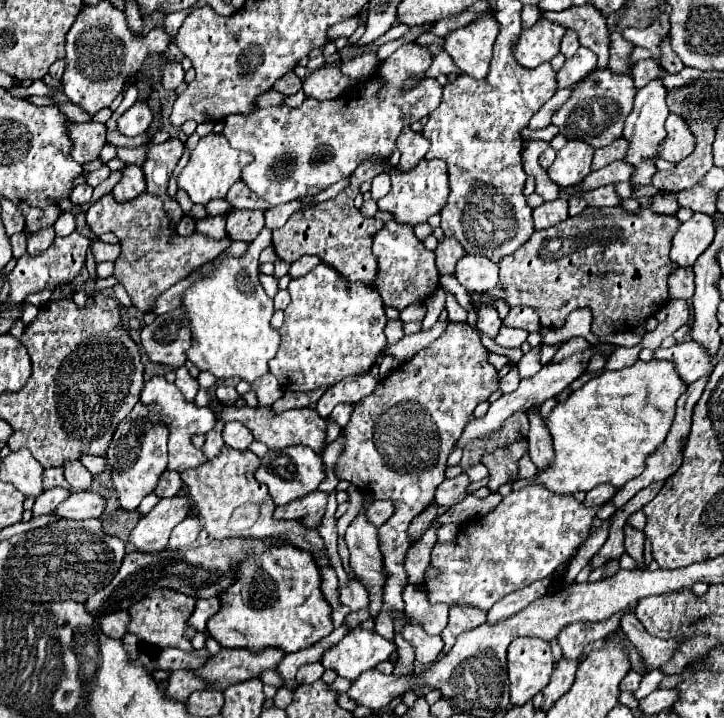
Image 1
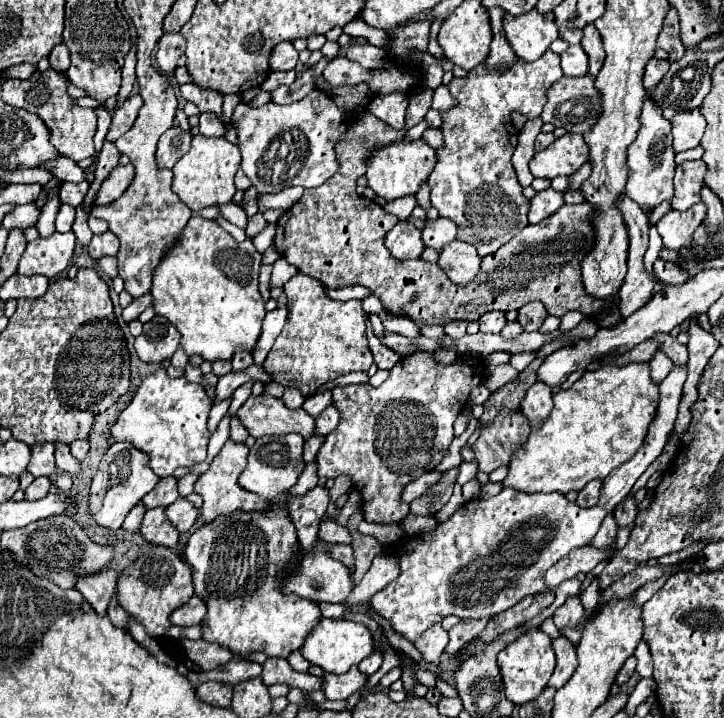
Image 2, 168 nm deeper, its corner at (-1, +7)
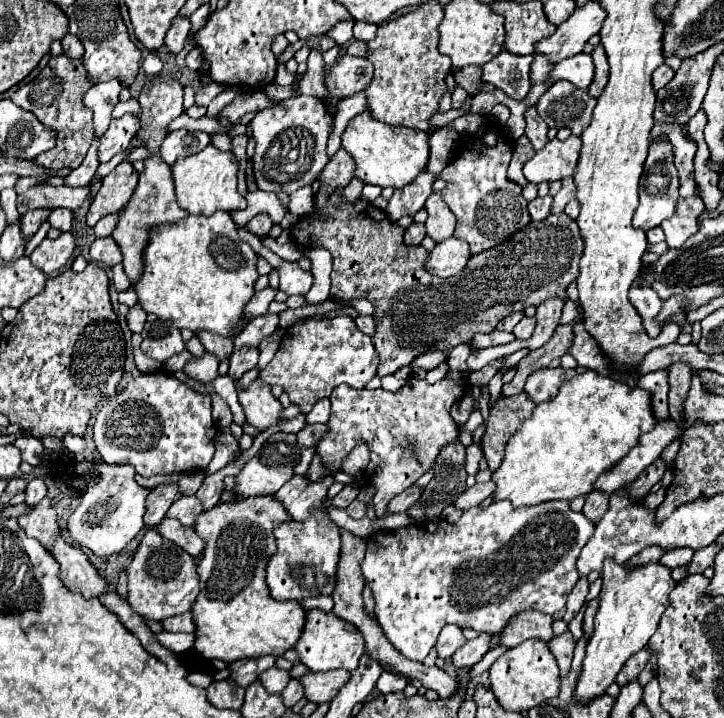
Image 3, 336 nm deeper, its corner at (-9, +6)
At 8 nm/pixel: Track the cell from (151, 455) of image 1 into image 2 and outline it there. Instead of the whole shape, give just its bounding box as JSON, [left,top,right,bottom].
[89,443,159,529]

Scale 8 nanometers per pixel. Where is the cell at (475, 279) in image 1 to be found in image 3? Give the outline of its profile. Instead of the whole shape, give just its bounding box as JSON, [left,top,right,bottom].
[425,238,471,278]

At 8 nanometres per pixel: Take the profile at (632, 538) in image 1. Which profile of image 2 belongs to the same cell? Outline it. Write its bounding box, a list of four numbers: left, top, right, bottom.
[613,495,637,527]

